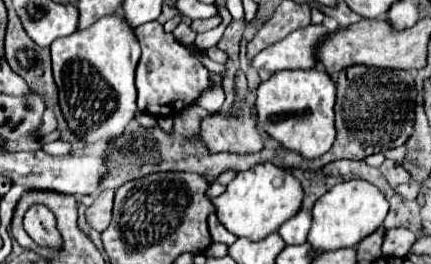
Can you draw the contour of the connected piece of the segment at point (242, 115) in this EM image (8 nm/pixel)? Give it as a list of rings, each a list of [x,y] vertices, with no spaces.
[[[239,70],[235,74],[235,102],[229,112],[219,112],[219,114],[209,114],[201,120],[201,138],[205,140],[207,148],[211,152],[229,152],[229,154],[253,154],[265,148],[265,138],[257,132],[255,128],[255,118],[253,118],[253,106],[247,102],[249,90],[247,90],[247,78]]]

